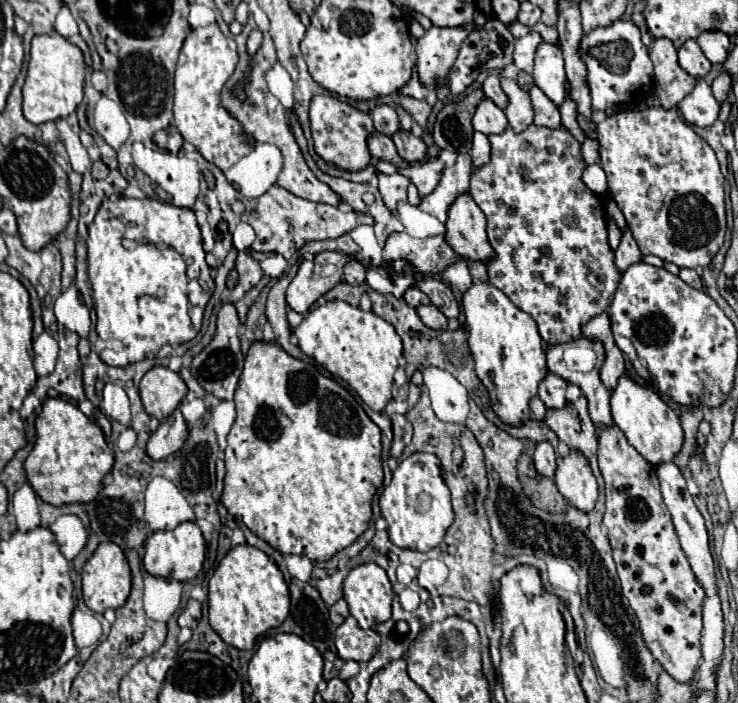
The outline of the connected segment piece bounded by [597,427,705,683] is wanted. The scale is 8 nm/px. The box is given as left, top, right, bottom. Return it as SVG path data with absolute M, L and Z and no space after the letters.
M617 427L597 431L597 437L599 471L605 481L603 527L607 529L623 595L639 619L643 641L653 657L677 683L689 683L701 661L701 599L705 591L695 581L679 545L655 469L627 443Z

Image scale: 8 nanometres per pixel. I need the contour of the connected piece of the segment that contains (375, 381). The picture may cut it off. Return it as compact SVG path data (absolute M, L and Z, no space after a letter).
M329 301L303 315L301 325L295 331L299 349L313 357L333 377L349 383L349 387L369 405L375 413L383 413L391 401L393 375L401 357L401 339L393 325L375 313L365 313L345 301Z

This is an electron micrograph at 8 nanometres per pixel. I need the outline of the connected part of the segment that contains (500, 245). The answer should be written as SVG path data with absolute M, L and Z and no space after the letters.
M531 125L523 133L513 133L513 129L507 127L501 135L489 135L489 141L491 141L491 161L485 167L473 171L471 187L469 187L471 197L475 199L475 203L479 205L479 209L483 209L483 213L487 217L487 237L489 237L491 247L495 249L495 259L487 263L489 281L495 287L499 287L519 309L523 309L525 313L529 313L535 319L539 335L545 341L551 341L551 343L575 341L575 339L581 337L581 325L587 323L593 315L599 315L601 311L605 311L611 305L611 295L617 291L619 279L621 279L621 275L619 275L619 271L617 271L617 267L613 263L613 251L609 249L609 243L607 243L605 205L581 181L581 173L585 169L581 147L579 147L577 139L571 139L571 135L567 135L567 131L557 131L557 129L537 127L537 125Z

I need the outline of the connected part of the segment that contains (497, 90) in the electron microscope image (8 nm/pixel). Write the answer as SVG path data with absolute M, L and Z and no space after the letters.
M489 75L483 83L483 91L485 95L499 107L499 109L505 109L507 107L507 93L501 89L501 81L497 75Z

